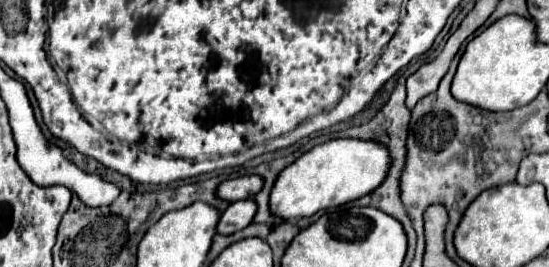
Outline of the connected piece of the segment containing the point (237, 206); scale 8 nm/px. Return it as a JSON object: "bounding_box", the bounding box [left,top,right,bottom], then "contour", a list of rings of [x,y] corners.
{"bounding_box":[218,199,258,235],"contour":[[[242,199],[242,201],[234,201],[220,217],[218,223],[218,233],[222,235],[230,235],[236,231],[242,231],[244,227],[248,227],[254,219],[258,211],[258,205],[254,199]]]}

